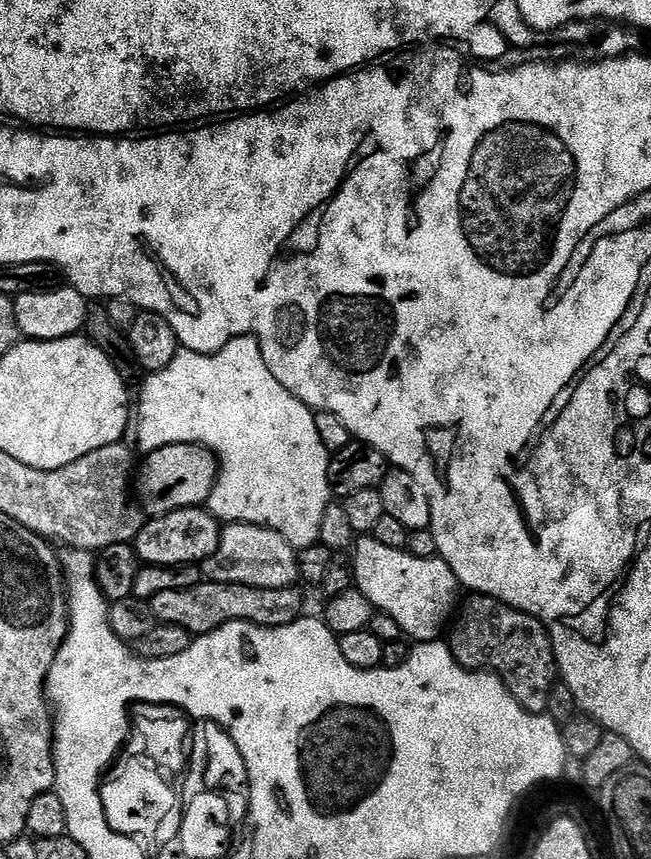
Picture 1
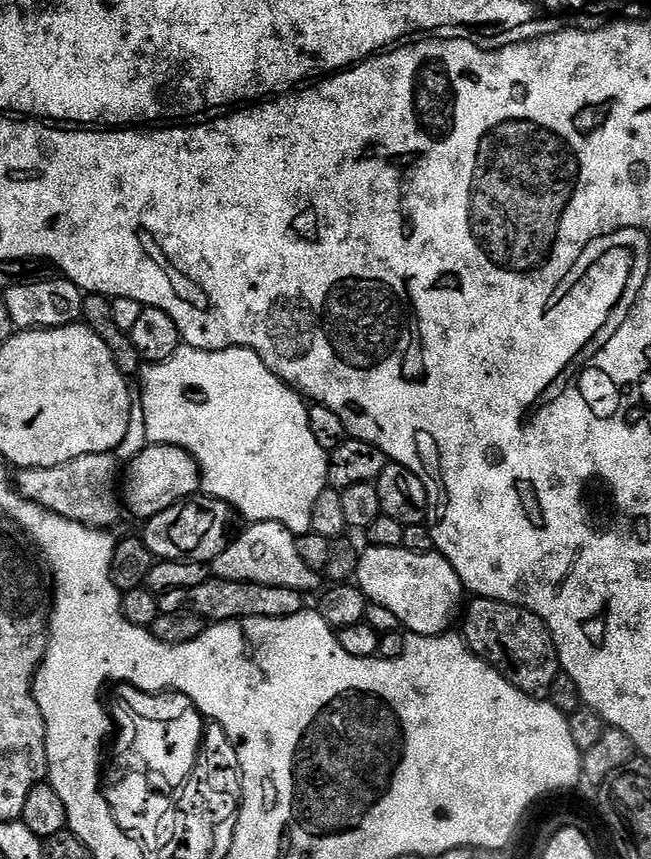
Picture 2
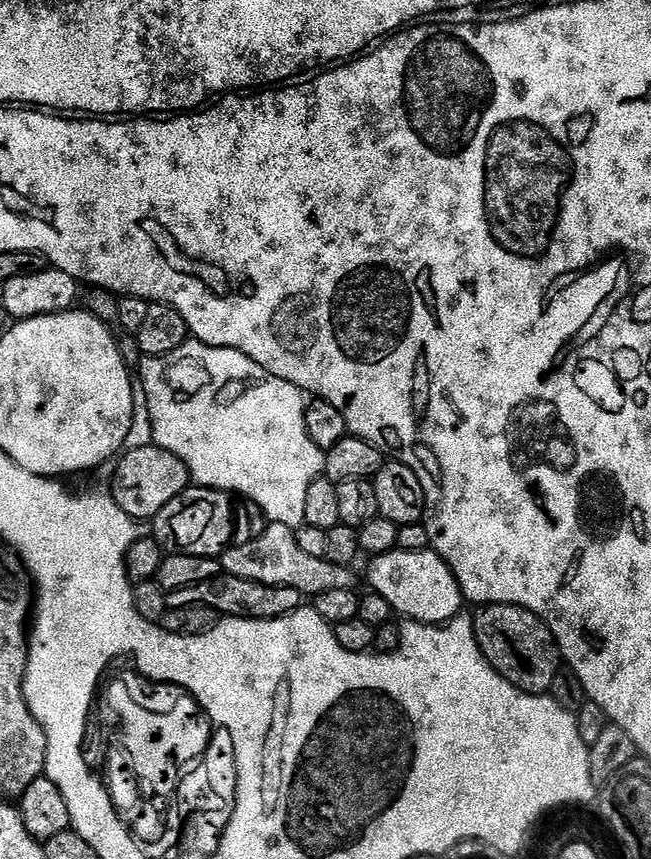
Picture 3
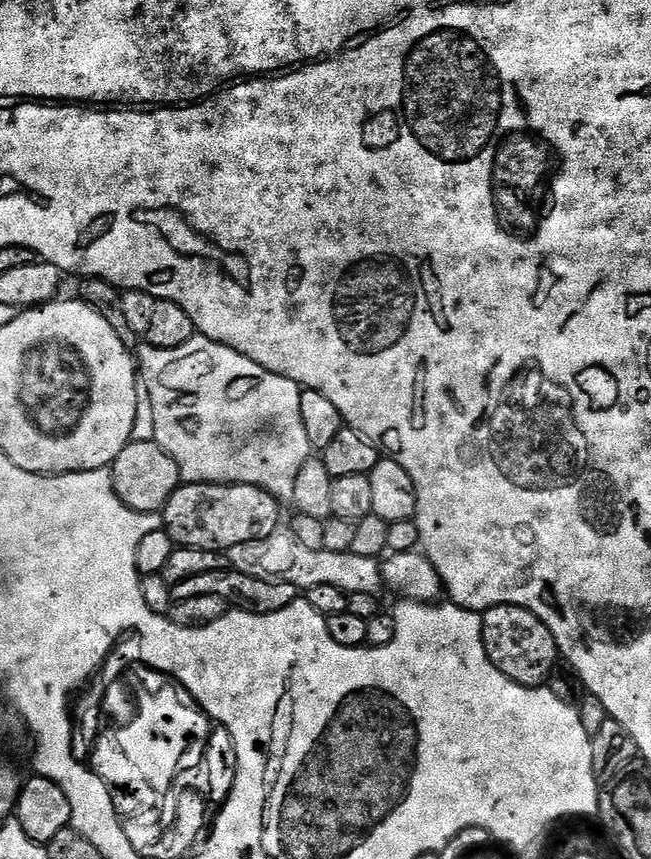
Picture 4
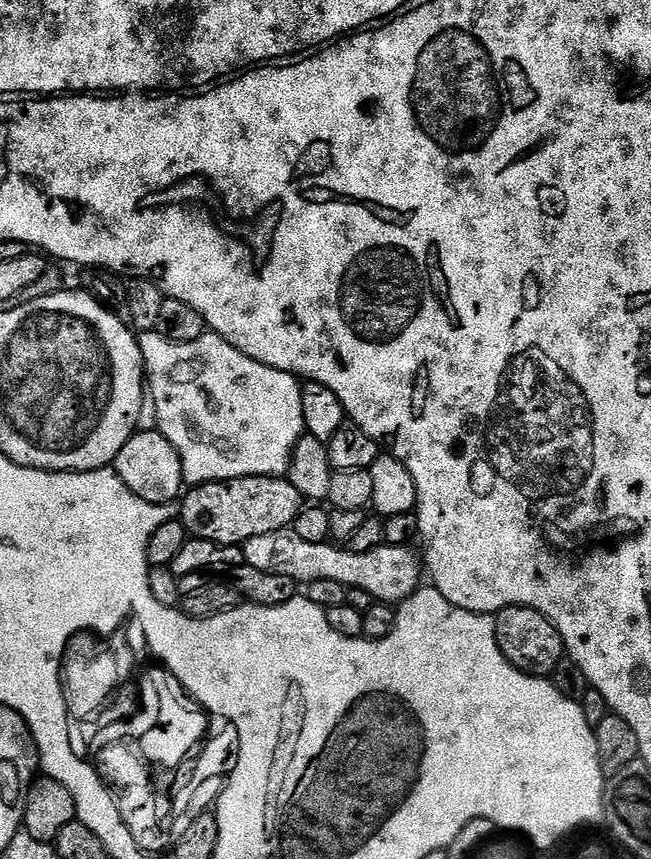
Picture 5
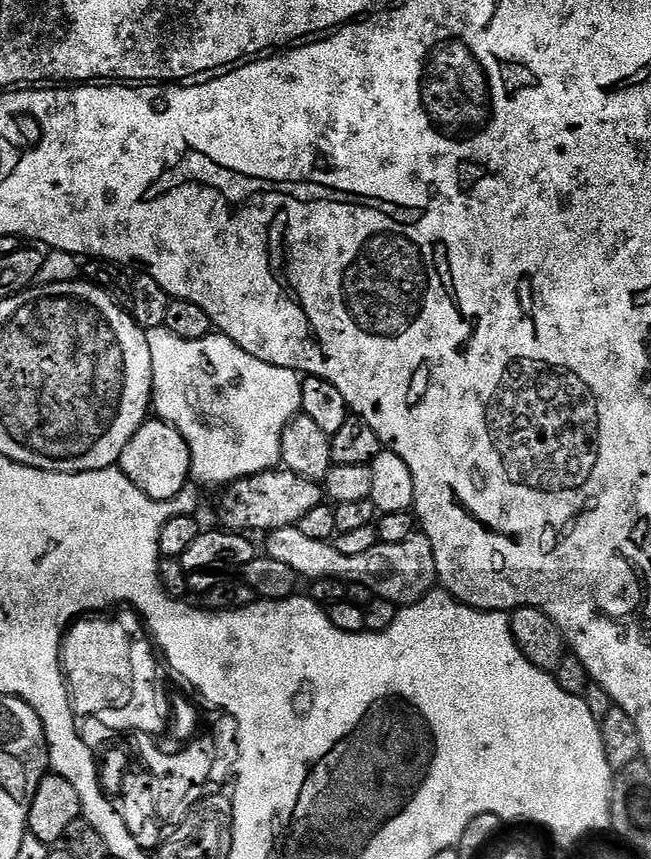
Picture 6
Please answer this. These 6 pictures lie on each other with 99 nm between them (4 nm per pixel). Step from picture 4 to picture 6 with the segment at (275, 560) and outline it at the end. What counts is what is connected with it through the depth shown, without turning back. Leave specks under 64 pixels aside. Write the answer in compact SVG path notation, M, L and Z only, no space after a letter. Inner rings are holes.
M279 528L267 533L266 540L266 555L290 566L297 577L335 578L341 582L361 584L372 591L373 597L389 600L397 606L418 602L427 592L433 591L437 583L433 550L422 534L414 534L406 538L406 542L378 542L370 550L366 550L366 554L353 556L342 554L327 540L306 538L297 528Z

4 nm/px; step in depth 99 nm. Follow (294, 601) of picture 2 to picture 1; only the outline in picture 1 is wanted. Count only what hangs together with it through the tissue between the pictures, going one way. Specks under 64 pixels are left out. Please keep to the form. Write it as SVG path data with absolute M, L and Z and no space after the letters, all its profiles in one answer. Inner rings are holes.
M201 582L186 590L165 590L162 594L154 594L150 603L152 613L155 614L159 623L180 626L182 630L191 632L196 636L204 636L206 633L218 630L223 624L230 622L246 622L247 624L257 624L263 628L290 626L290 622L301 619L305 615L304 596L298 589L299 587L296 586L290 588L255 588L241 584Z

